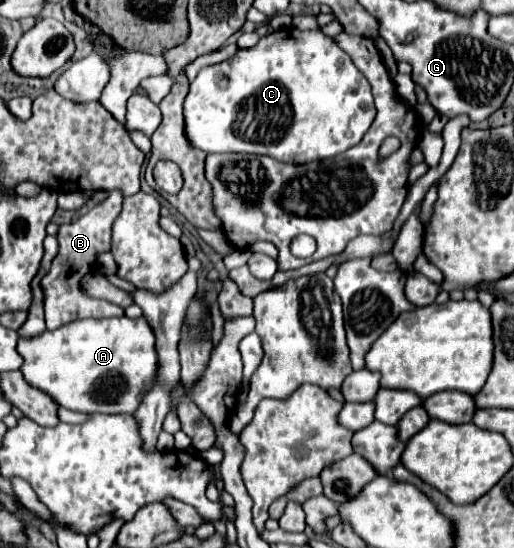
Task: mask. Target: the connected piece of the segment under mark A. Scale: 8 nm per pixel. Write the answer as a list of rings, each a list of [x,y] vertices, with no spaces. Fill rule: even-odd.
[[[111,317],[111,319],[77,319],[75,323],[67,323],[55,331],[45,331],[33,339],[19,339],[17,343],[19,355],[25,359],[21,373],[27,383],[33,387],[47,391],[61,407],[81,413],[135,413],[143,395],[155,383],[155,363],[159,363],[159,355],[155,349],[155,335],[145,317],[129,319],[129,317]]]

